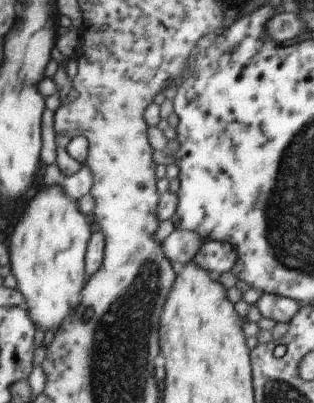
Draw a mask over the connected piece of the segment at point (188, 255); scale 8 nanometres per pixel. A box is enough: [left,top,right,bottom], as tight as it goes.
[162,229,205,262]

